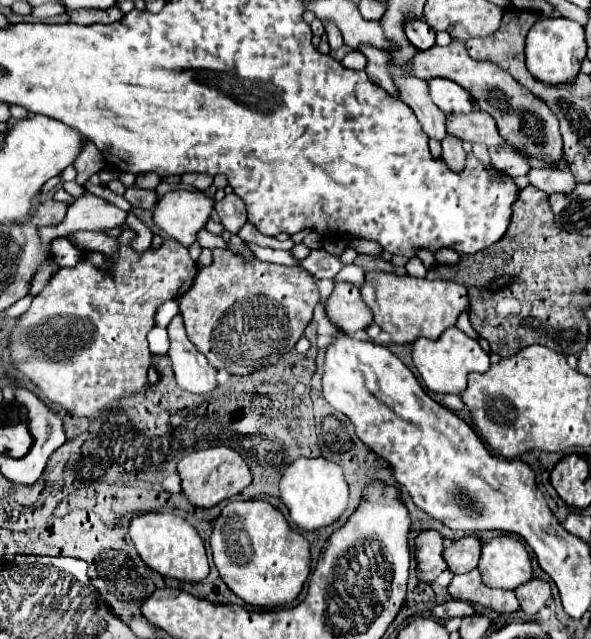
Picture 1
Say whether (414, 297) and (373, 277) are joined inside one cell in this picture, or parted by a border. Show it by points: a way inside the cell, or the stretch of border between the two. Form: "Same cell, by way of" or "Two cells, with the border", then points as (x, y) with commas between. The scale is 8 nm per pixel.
Same cell, by way of (395, 282)

